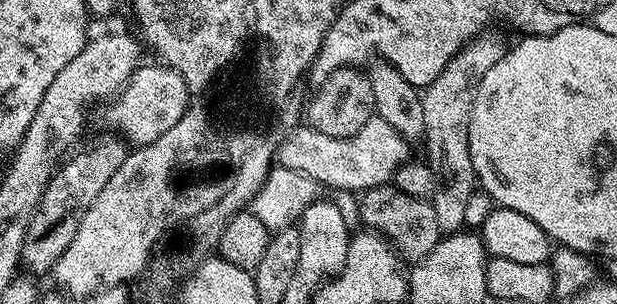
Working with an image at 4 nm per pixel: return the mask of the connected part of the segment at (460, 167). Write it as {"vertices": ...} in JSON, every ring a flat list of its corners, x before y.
{"vertices":[[487,29,481,35,465,43,461,50,449,59,448,65,440,71,436,80,423,90,422,103,424,109,424,144,426,143,425,162,429,163,434,174,434,194,432,202,436,213,436,225,439,232,453,233,466,227,464,212,467,211,468,200,476,190,477,175,471,161,471,153,468,148,468,125,472,117,472,105,476,101,476,93,480,89,480,81,484,81,484,73,500,61,508,50,508,42,502,35,497,35,494,29]]}

